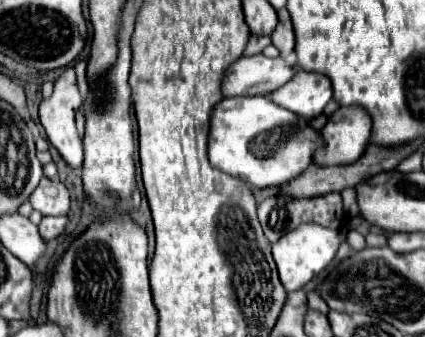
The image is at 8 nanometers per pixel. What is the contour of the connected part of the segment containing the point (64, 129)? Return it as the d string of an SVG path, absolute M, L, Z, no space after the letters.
M67 68L55 80L55 90L53 90L51 98L47 98L39 104L39 120L41 120L41 124L47 132L47 138L71 168L81 168L83 166L83 140L81 140L81 136L77 132L77 126L75 126L75 114L81 108L81 104L83 104L83 98L77 90L77 80L75 80L75 70L73 68Z

